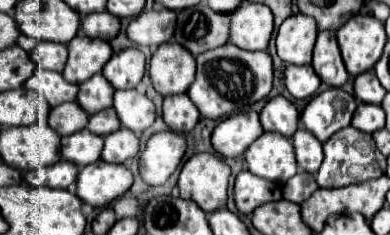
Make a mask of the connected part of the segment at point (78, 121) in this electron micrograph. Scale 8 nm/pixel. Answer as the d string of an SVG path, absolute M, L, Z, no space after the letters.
M66 102L50 110L50 126L60 136L70 136L78 130L84 130L86 124L88 124L88 114L76 102Z

